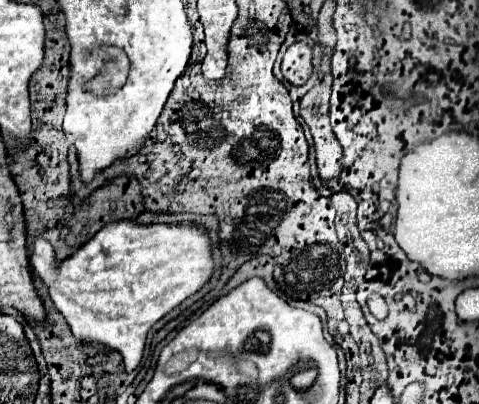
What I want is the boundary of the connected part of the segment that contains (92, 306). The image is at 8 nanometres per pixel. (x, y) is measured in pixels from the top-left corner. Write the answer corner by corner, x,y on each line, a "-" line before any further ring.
124,218
102,226
66,260
58,262
44,238
28,236
28,252
32,274
46,284
50,300
70,324
74,338
120,352
126,370
140,364
148,330
214,274
208,230
194,222
140,224

